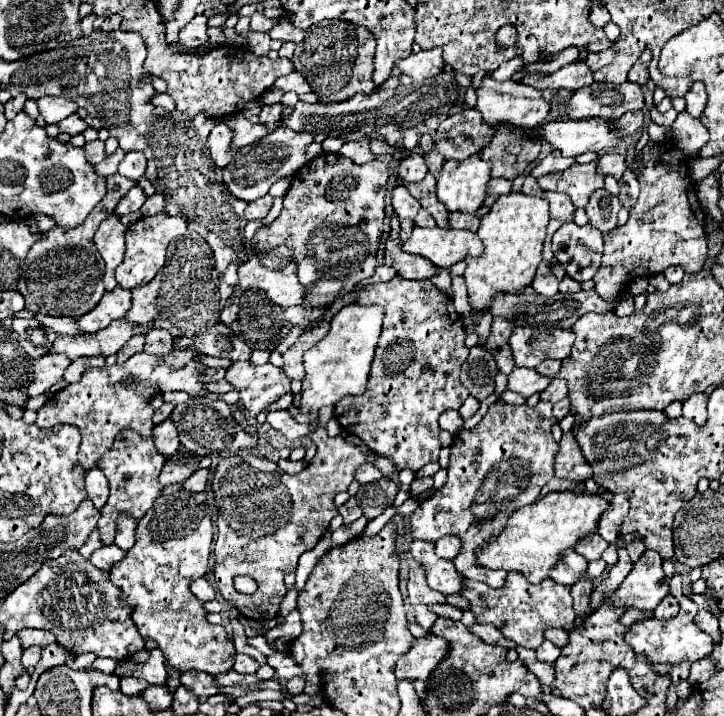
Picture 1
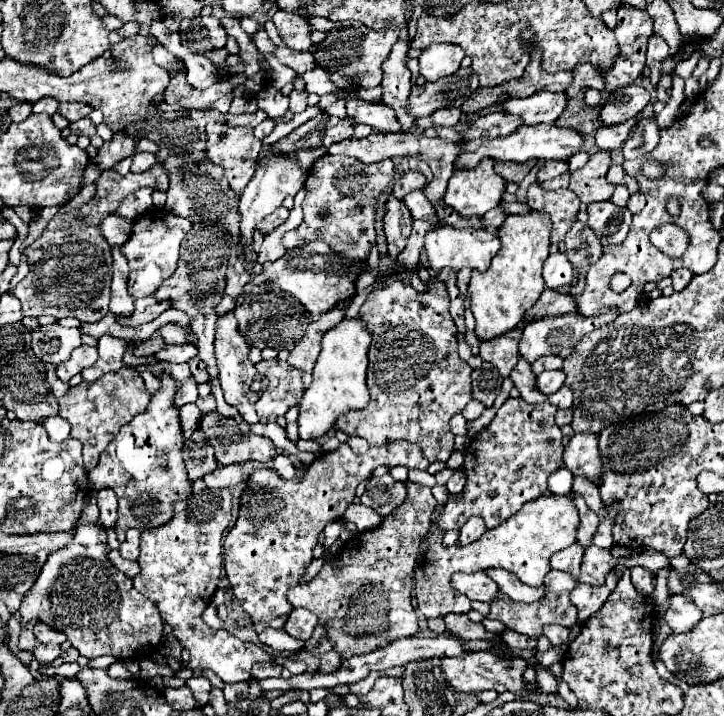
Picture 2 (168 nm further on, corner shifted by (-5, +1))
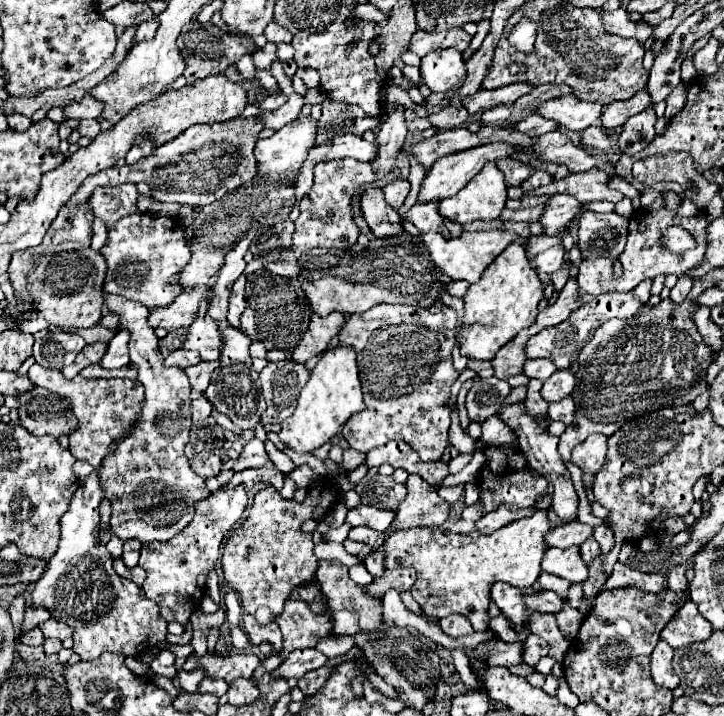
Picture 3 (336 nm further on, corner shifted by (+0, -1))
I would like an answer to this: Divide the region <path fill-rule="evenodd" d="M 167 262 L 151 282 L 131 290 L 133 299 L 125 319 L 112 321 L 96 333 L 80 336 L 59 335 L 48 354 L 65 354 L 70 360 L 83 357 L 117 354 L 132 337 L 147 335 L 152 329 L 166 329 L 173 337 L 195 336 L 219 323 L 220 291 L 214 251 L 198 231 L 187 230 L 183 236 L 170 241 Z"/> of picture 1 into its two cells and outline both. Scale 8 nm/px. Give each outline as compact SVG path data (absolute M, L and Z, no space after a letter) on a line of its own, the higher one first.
M187 230L183 236L170 241L167 251L167 262L158 272L158 275L148 284L131 290L133 299L125 320L144 326L152 325L153 329L166 329L175 338L183 336L194 339L195 336L206 332L207 328L219 323L219 272L216 270L214 251L210 244L204 240L203 235L194 230Z
M125 319L114 320L96 333L80 336L59 335L48 354L65 354L70 360L92 356L107 357L117 354L132 337L145 336L152 329L152 325L134 324Z

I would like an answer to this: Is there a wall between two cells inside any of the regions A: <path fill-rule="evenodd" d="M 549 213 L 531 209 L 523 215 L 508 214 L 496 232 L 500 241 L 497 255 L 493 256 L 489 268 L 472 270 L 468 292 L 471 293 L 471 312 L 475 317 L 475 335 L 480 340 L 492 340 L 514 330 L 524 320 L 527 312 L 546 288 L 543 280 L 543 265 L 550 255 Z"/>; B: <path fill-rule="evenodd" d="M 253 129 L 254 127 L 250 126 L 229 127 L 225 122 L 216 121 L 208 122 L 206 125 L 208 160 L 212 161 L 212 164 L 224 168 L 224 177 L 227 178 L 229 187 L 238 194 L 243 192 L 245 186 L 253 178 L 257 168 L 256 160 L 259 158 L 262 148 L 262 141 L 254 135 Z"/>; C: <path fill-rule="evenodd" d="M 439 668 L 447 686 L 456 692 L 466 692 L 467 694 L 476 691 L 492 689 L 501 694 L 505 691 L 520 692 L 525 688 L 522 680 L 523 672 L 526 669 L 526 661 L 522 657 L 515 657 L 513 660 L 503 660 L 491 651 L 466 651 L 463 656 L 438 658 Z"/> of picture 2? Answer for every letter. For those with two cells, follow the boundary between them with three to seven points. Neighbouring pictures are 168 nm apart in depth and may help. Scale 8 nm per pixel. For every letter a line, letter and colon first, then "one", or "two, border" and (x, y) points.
A: one
B: one
C: one

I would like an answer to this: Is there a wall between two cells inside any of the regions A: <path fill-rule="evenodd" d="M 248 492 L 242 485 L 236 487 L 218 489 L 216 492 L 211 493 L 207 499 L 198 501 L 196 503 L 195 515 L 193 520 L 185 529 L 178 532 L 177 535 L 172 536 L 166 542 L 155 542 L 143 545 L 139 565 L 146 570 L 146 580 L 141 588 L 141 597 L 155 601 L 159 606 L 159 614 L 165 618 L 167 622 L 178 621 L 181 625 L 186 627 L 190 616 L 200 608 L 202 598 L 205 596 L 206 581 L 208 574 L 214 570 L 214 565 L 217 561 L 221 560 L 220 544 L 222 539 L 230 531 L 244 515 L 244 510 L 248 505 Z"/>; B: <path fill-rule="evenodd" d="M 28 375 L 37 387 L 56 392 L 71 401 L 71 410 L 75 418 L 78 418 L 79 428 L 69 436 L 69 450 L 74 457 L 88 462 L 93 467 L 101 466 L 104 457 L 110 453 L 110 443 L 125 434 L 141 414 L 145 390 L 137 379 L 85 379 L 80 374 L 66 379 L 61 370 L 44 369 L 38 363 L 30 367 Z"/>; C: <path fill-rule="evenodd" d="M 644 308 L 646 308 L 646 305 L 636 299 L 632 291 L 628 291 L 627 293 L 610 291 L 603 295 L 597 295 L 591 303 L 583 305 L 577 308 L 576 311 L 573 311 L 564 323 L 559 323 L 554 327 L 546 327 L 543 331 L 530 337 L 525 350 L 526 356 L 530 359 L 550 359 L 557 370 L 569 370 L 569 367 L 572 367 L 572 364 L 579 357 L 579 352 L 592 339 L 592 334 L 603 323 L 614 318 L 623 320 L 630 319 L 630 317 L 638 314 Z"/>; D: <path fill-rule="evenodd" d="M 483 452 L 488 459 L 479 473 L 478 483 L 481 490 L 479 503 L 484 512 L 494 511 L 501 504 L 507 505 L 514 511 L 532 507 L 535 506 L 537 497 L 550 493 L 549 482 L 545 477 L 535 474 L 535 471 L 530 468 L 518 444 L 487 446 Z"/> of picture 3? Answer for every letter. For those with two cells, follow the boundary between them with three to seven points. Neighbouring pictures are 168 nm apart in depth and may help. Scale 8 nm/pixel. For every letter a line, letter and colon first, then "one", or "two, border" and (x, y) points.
A: one
B: one
C: one
D: one

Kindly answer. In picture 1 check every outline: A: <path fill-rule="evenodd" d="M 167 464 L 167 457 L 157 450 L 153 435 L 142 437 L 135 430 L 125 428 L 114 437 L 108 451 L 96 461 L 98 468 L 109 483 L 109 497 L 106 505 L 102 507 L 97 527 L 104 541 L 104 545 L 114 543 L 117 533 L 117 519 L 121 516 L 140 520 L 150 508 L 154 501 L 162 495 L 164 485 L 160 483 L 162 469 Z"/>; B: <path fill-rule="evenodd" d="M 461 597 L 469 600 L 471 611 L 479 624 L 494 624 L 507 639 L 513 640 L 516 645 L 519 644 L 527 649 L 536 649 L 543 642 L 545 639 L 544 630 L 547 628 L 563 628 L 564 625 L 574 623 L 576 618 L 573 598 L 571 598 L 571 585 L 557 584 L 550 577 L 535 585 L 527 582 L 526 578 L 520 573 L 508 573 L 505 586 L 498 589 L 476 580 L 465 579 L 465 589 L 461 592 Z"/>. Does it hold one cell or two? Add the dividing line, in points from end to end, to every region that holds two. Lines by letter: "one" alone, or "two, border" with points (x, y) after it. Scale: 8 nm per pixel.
A: one
B: one

